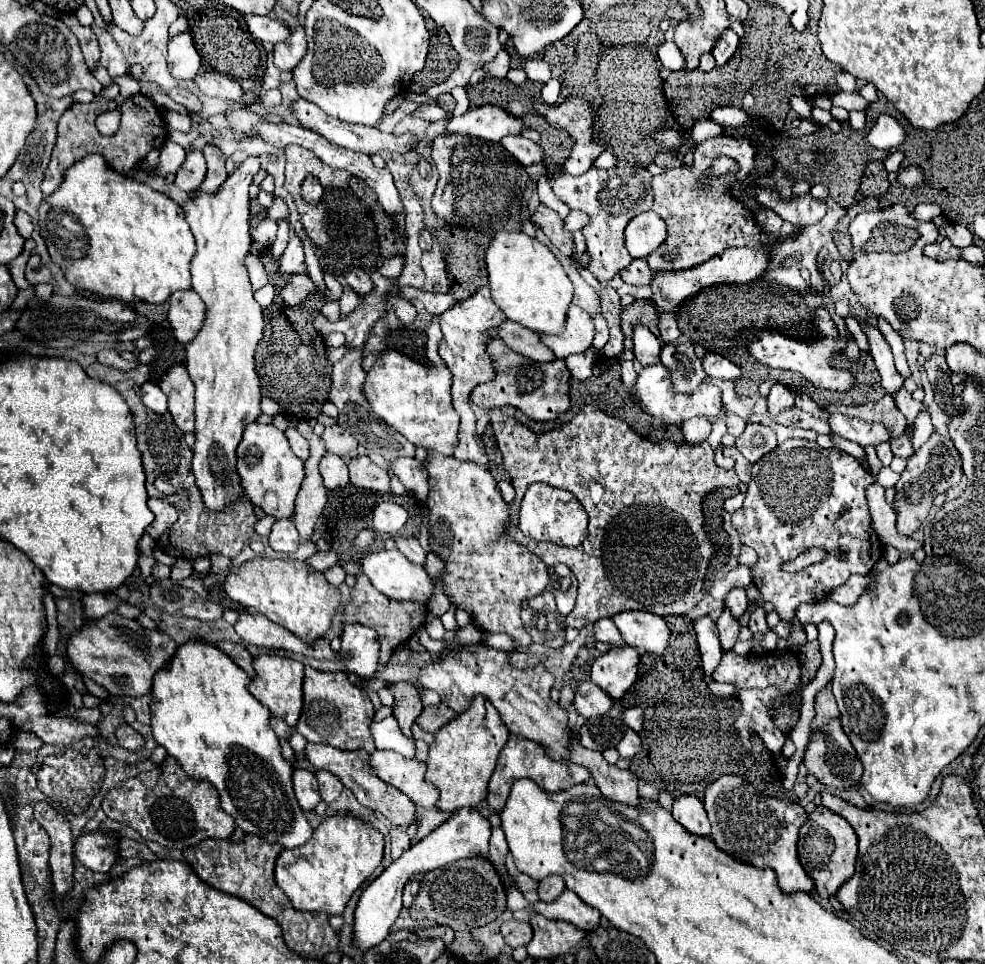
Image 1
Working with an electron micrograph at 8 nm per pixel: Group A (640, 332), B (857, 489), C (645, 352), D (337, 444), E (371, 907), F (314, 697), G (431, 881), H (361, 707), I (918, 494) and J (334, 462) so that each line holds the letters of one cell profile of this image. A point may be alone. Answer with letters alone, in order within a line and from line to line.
A C
B
D
E
F H
G
I
J

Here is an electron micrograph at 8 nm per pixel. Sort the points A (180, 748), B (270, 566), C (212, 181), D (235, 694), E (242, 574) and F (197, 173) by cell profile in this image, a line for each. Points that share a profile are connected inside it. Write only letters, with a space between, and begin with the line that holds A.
A D
B E
C
F

